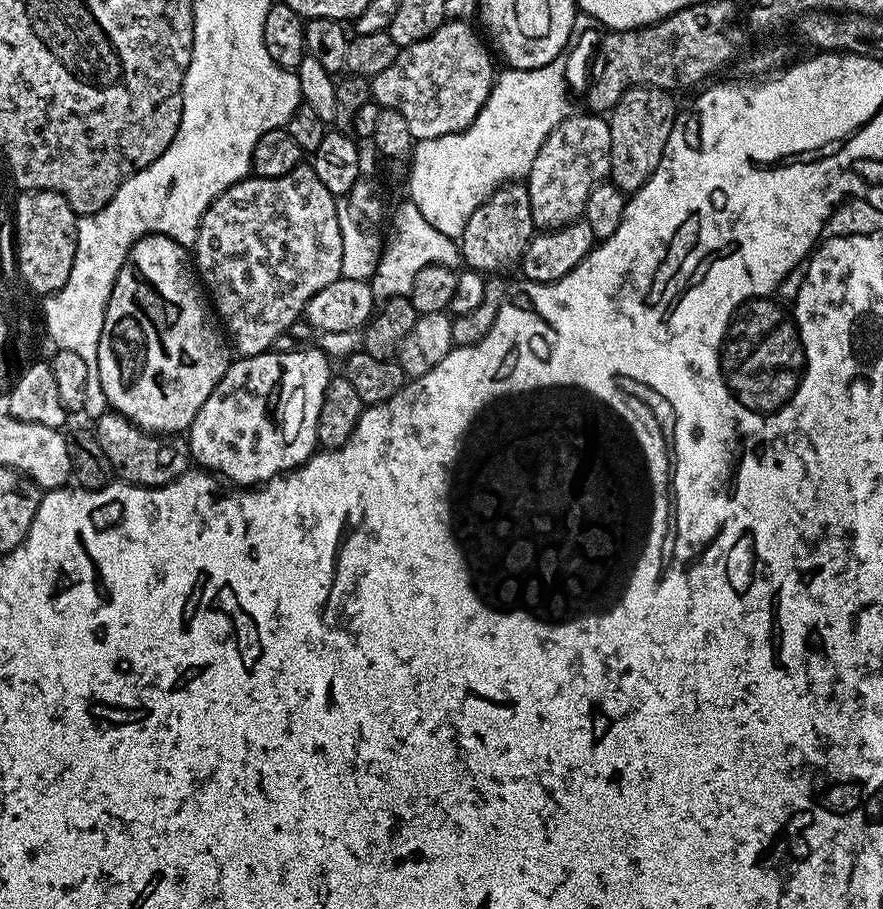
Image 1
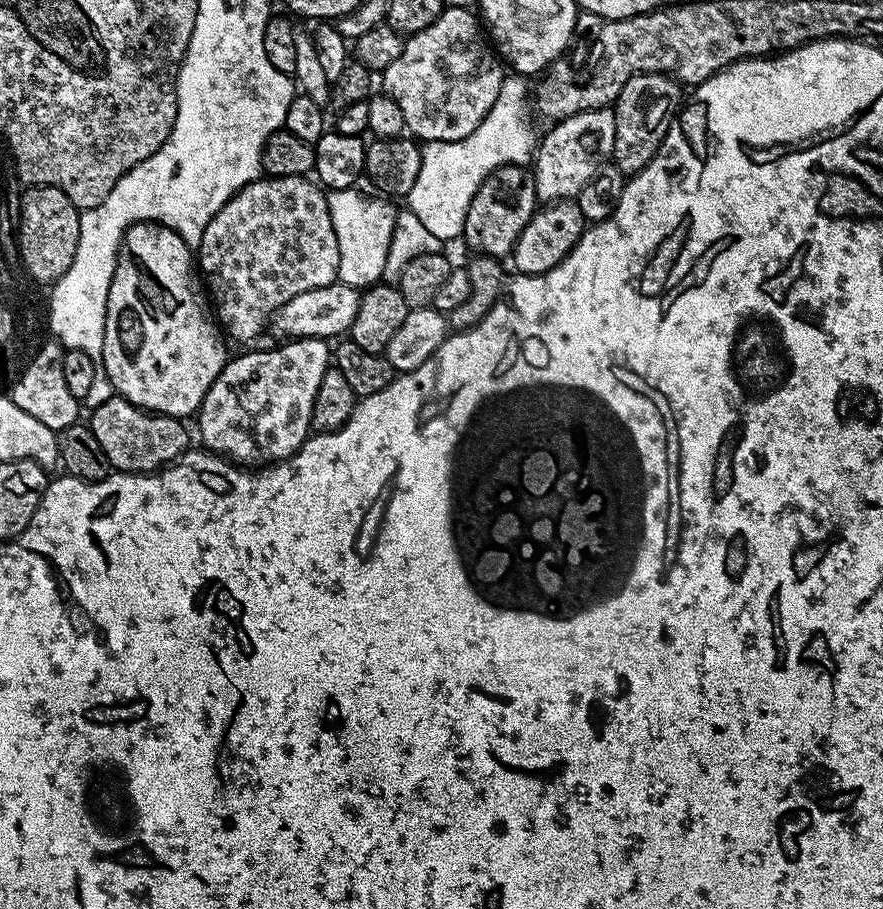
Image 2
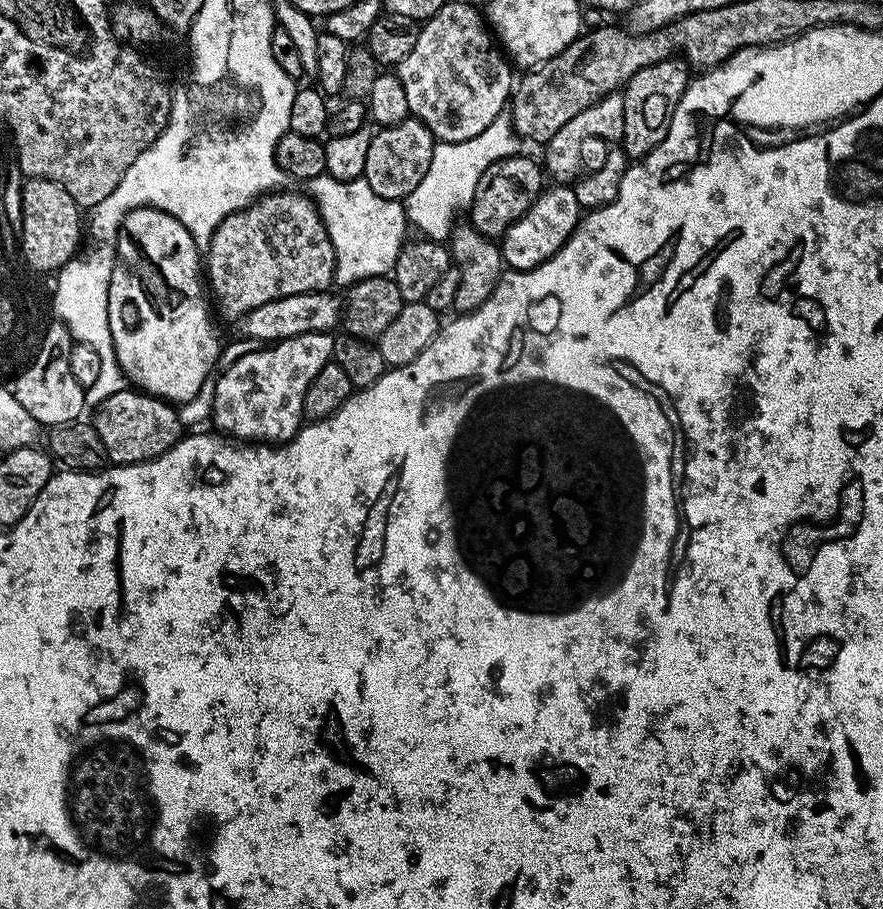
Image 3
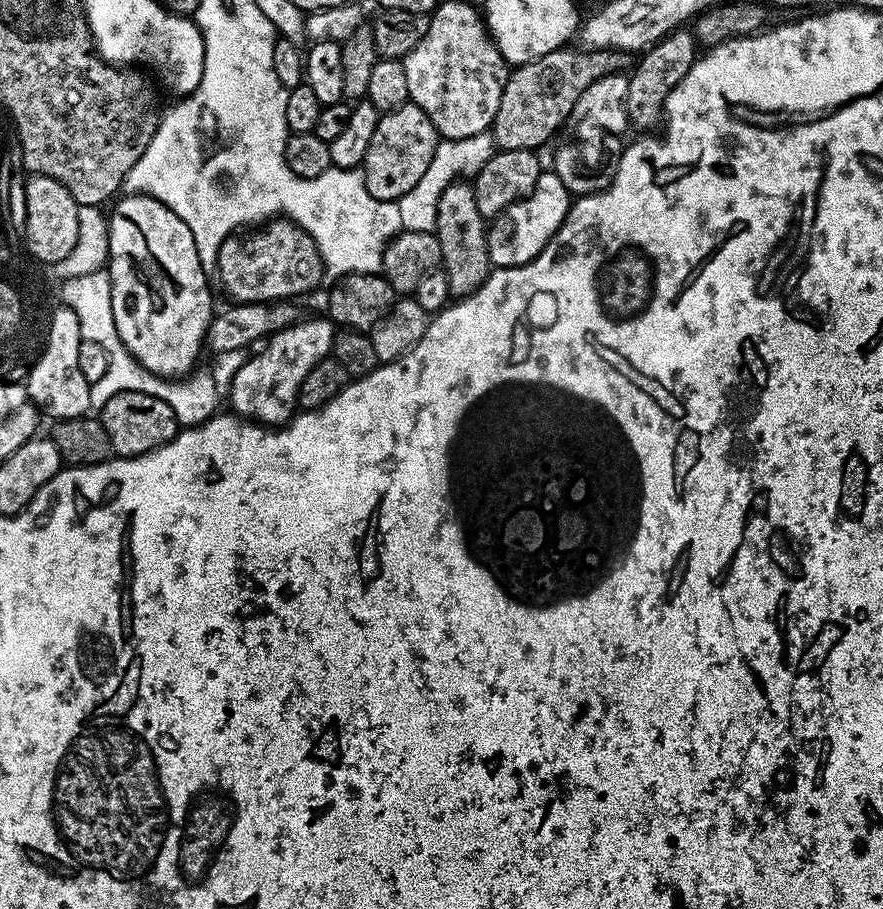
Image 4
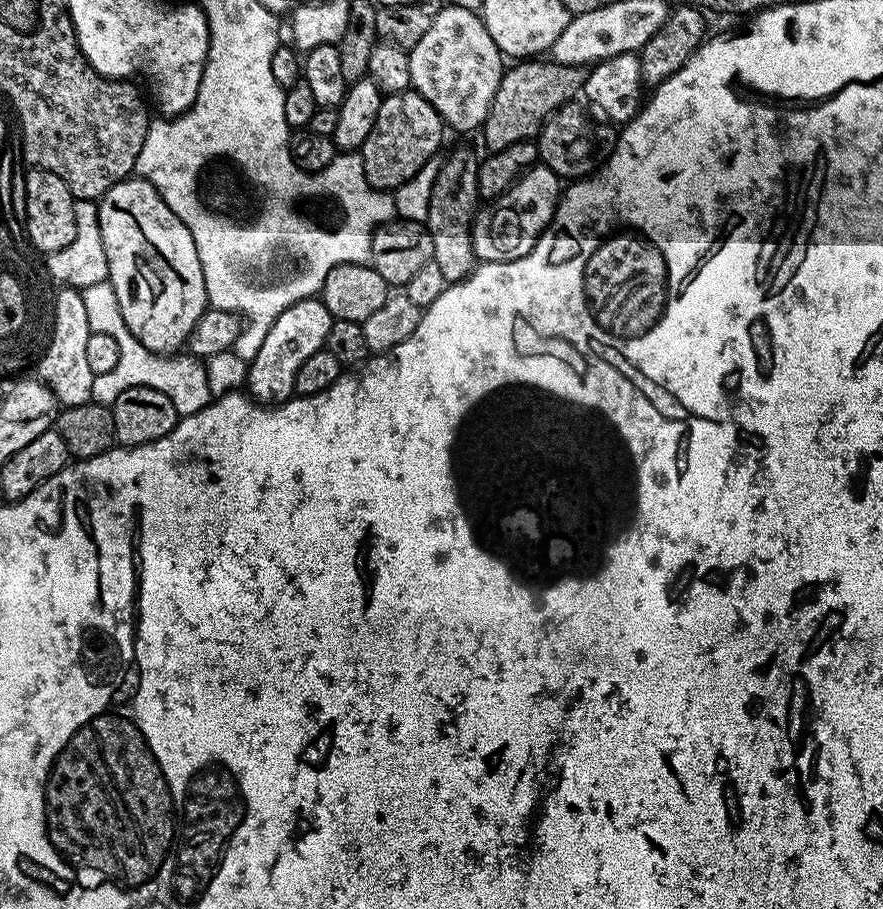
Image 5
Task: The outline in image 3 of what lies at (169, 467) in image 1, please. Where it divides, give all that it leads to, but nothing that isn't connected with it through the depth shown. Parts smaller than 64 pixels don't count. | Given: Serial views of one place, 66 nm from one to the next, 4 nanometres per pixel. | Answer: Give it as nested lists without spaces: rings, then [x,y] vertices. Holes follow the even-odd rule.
[[[143,390],[131,391],[110,393],[90,417],[91,426],[98,430],[98,438],[102,438],[102,446],[106,446],[108,460],[113,465],[141,464],[158,458],[173,448],[186,432],[175,412],[177,409],[169,401],[149,396]]]

